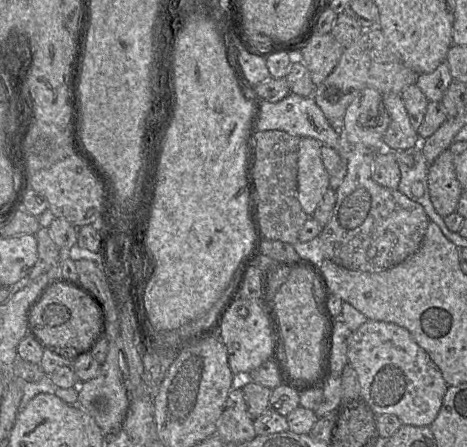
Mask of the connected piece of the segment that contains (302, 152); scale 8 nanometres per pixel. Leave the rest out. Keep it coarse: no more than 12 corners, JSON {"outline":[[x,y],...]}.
{"outline":[[302,137],[298,199],[312,216],[330,187],[322,144]]}

